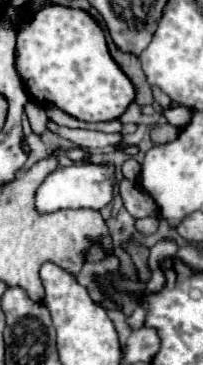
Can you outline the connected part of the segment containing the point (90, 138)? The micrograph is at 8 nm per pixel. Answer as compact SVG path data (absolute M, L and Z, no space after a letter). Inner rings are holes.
M49 121L47 125L53 127L53 129L57 129L61 133L61 137L69 139L71 143L75 143L75 146L81 149L90 150L107 145L117 146L122 142L121 133L108 134L89 129L69 129L69 127L59 127L53 121Z

